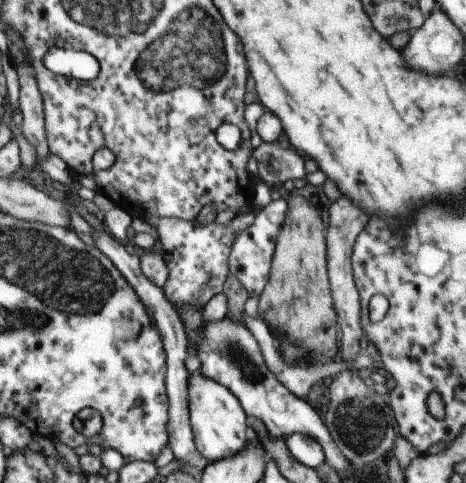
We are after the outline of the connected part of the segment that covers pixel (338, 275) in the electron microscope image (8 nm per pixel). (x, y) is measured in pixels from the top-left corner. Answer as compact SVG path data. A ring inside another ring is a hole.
M341 196L339 200L331 202L328 207L329 215L329 232L328 232L328 275L332 284L334 303L338 312L338 323L341 325L342 339L340 354L345 361L355 360L357 358L357 285L354 277L354 268L352 258L355 245L357 244L357 235L365 222L367 216L357 208L349 196Z

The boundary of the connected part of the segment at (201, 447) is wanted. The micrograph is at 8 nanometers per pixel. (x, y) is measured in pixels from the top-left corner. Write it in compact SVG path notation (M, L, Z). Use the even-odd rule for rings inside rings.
M198 372L190 376L188 393L190 394L191 422L198 451L204 457L207 457L211 463L245 451L253 436L251 431L251 418L244 409L244 405L237 398L236 393L231 392L228 386L221 384L218 380L209 378Z

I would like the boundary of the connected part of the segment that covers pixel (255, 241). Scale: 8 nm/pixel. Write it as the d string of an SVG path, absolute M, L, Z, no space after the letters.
M271 200L256 216L253 226L237 234L230 254L230 272L243 283L243 286L249 291L250 297L260 296L269 282L277 241L287 222L289 209L288 200Z

